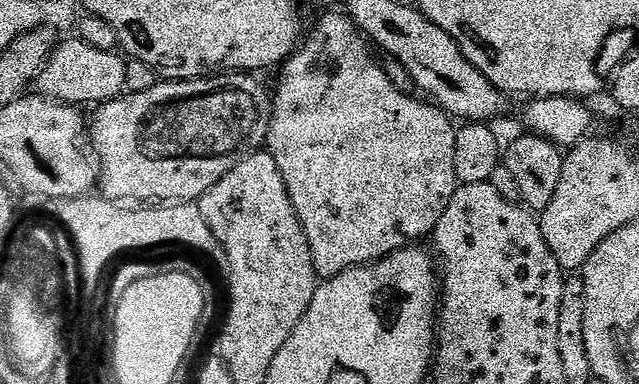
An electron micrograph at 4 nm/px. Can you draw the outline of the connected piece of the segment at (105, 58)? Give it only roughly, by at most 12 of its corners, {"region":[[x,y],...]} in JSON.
{"region":[[60,41],[38,93],[76,108],[125,90],[122,53]]}

